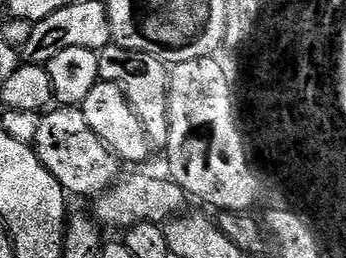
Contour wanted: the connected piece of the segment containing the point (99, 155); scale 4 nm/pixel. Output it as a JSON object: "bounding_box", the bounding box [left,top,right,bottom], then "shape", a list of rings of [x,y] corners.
{"bounding_box":[31,105,123,197],"shape":[[[57,105],[46,110],[40,119],[41,124],[38,125],[33,139],[31,138],[31,146],[39,161],[43,161],[43,165],[53,174],[55,181],[59,181],[66,193],[70,196],[96,197],[117,182],[123,171],[121,160],[95,134],[91,125],[87,125],[83,113],[78,108]]]}

